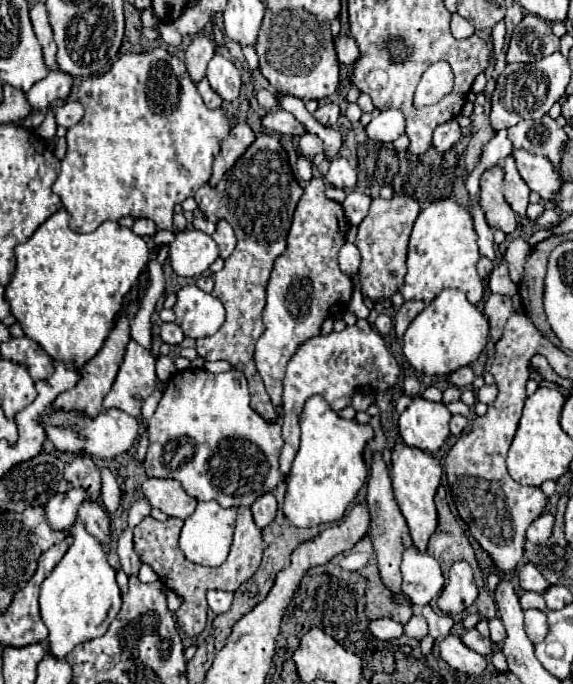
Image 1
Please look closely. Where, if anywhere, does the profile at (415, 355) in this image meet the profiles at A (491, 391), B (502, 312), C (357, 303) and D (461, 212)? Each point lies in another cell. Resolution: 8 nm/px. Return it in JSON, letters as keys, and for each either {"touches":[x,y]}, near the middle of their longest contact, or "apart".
{"A":"apart","B":{"touches":[488,326]},"C":"apart","D":{"touches":[453,288]}}

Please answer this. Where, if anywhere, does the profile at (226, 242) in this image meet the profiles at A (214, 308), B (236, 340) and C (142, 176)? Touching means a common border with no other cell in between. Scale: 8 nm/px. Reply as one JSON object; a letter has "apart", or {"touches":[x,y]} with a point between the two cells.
{"A":"apart","B":{"touches":[233,232]},"C":"apart"}

